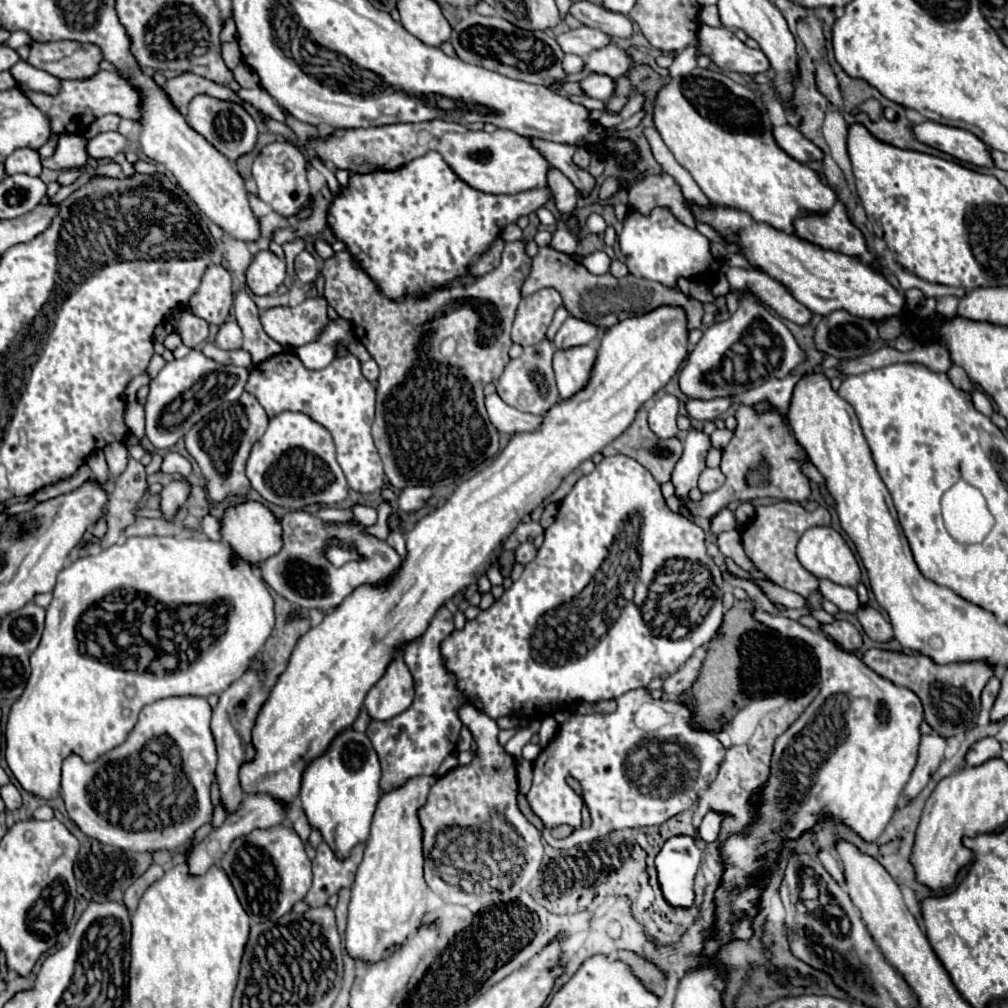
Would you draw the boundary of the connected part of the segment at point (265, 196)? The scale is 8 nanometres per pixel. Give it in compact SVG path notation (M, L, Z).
M288 141L268 143L256 157L256 161L252 165L252 175L254 175L256 187L258 187L258 197L284 217L292 217L302 205L306 205L310 201L312 191L310 191L308 179L306 179L306 157L296 145L292 145Z

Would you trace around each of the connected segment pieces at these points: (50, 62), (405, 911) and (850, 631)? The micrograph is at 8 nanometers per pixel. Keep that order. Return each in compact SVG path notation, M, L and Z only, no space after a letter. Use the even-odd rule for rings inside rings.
M34 41L30 45L30 65L60 79L90 79L104 61L102 49L82 41Z
M420 775L380 795L348 905L346 949L352 957L370 963L384 959L388 947L406 941L408 935L418 929L420 919L426 913L428 885L424 881L424 829L418 811L426 805L428 793L436 781L436 775Z
M836 619L832 623L820 623L820 631L824 635L828 635L832 641L836 641L846 651L856 651L862 647L862 635L848 621Z

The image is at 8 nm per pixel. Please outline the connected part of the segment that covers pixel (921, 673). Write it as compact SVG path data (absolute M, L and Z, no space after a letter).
M868 649L862 661L892 683L912 689L922 699L926 721L936 733L944 737L956 735L956 731L966 731L968 727L976 725L980 713L980 693L994 675L994 667L988 661L938 665L926 655L906 655L884 649Z

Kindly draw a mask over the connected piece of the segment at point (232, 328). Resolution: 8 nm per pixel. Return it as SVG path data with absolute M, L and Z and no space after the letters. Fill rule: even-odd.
M226 321L218 335L216 335L216 345L222 349L240 349L242 347L242 331L236 321Z

